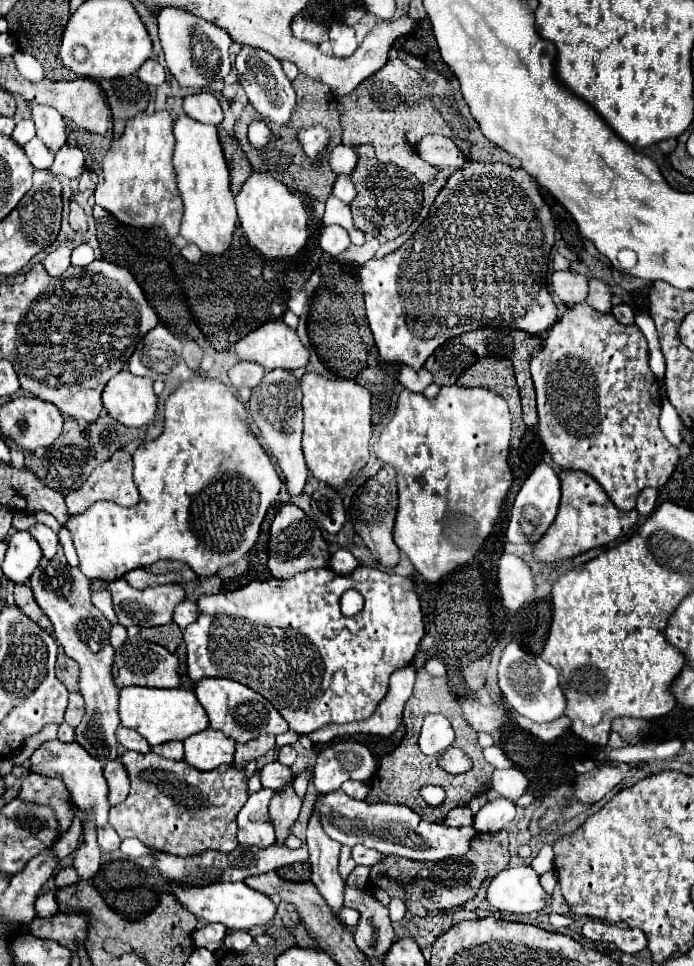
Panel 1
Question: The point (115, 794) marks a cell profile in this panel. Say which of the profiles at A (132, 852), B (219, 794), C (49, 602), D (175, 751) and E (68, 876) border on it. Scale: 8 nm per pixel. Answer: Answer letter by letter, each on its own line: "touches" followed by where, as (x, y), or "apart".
A: apart
B: touches (129, 782)
C: touches (110, 759)
D: apart
E: apart

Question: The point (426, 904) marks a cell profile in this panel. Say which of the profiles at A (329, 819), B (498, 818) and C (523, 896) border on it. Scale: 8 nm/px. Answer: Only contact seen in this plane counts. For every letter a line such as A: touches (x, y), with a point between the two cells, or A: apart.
A: touches (432, 860)
B: touches (491, 832)
C: touches (499, 871)

